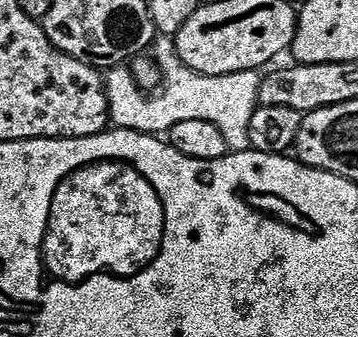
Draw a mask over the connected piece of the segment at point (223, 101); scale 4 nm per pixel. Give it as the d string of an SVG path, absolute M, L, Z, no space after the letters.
M167 37L154 44L153 58L163 75L162 84L154 93L144 93L126 66L120 65L106 72L107 114L116 128L158 136L170 133L177 121L213 121L225 137L228 152L251 150L249 121L253 121L253 113L259 106L259 71L202 75L179 60L174 42Z

